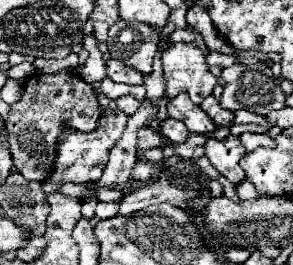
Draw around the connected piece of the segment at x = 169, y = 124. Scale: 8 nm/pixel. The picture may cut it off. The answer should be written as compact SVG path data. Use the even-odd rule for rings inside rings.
M166 117L164 121L160 121L160 131L174 143L184 143L186 137L190 135L188 127L184 127L184 123L172 119L172 117Z

